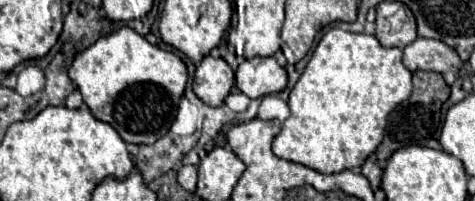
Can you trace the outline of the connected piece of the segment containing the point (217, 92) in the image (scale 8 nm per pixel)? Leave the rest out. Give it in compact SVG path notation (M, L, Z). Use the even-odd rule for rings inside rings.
M206 55L196 67L192 89L210 107L218 107L234 85L234 71L222 57Z

